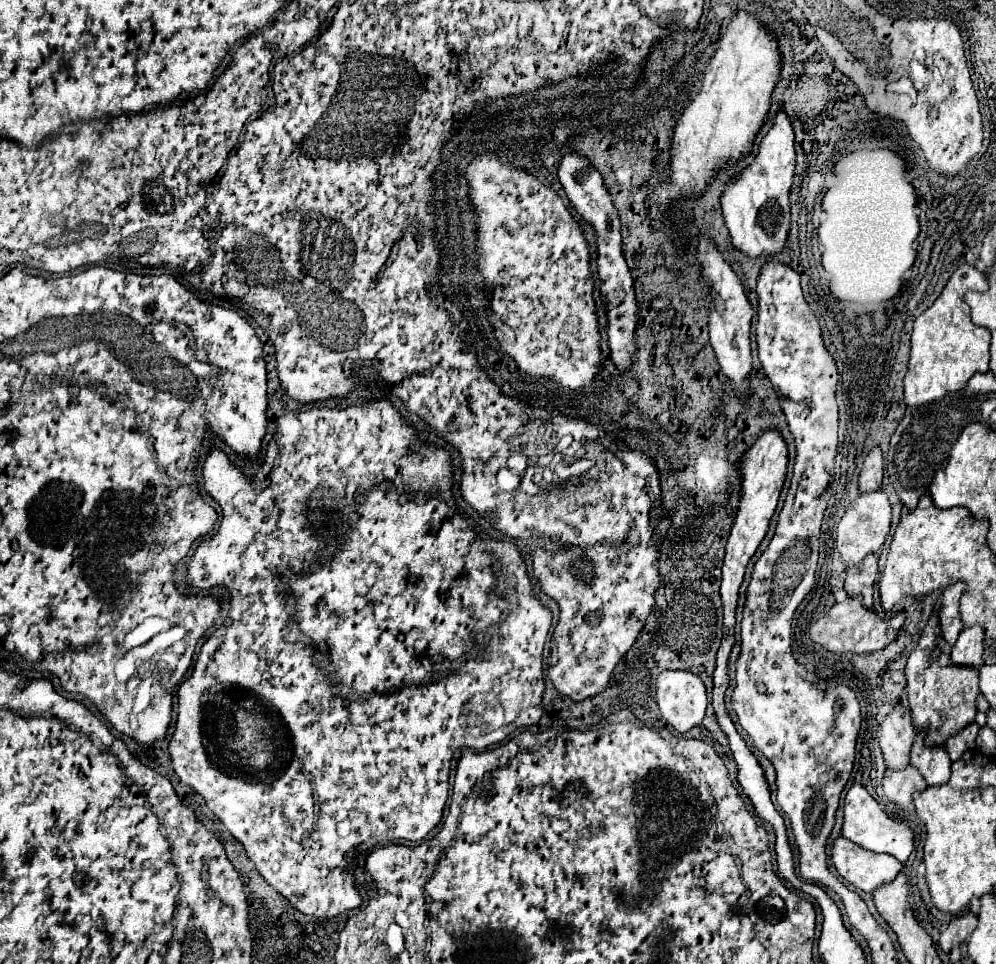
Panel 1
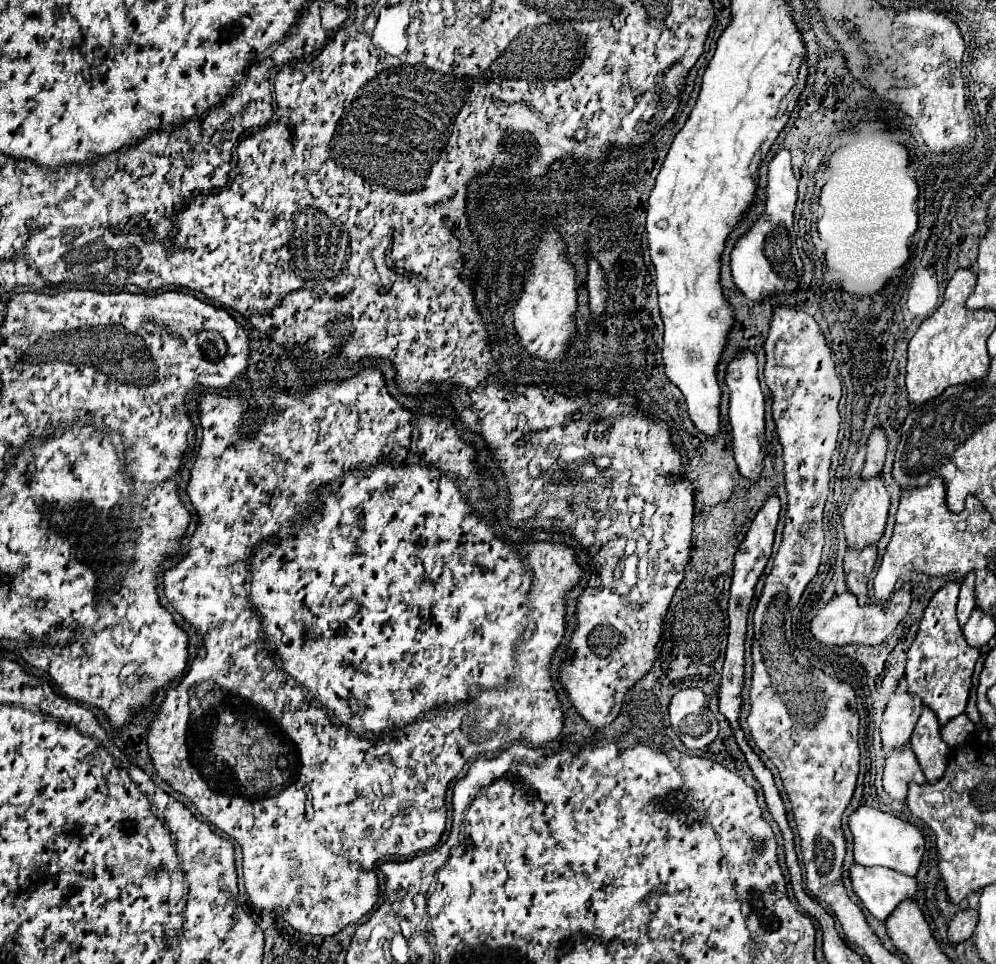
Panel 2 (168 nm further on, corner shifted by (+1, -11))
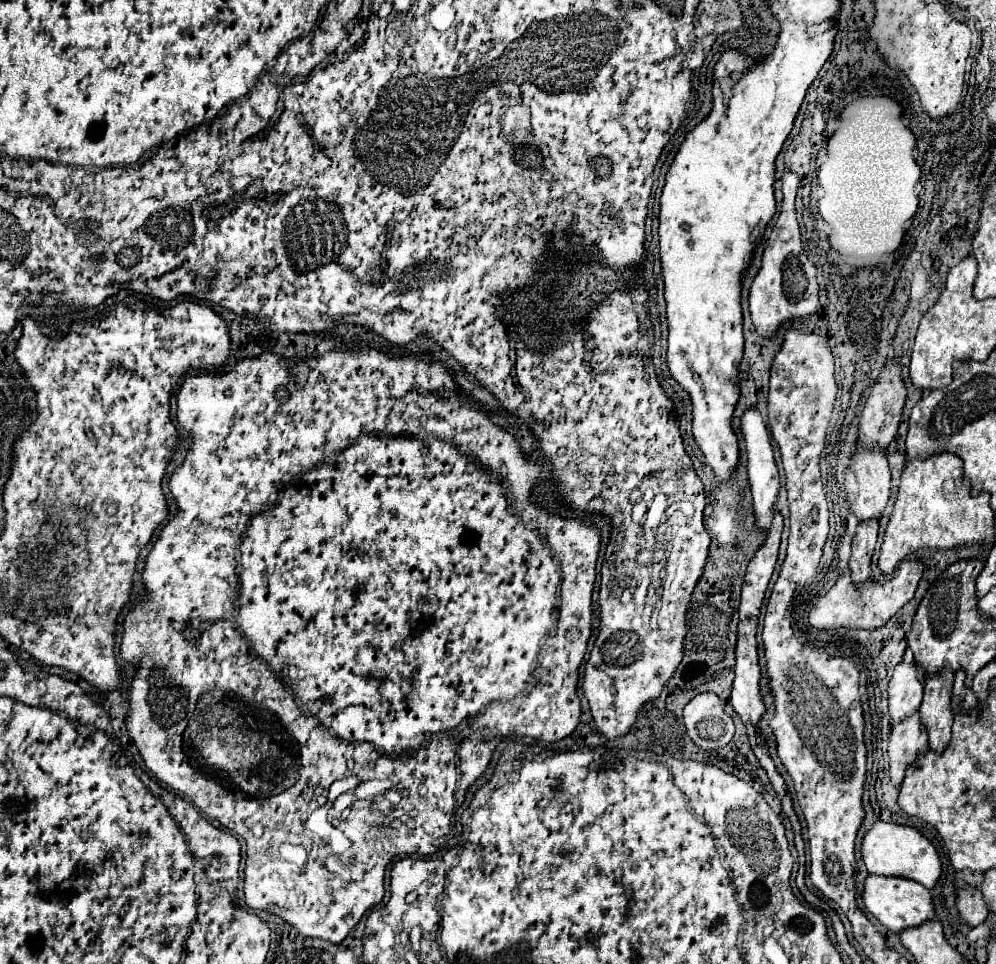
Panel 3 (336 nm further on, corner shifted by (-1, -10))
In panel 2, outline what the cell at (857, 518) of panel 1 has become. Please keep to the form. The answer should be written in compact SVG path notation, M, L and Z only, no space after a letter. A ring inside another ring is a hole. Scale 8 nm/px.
M880 477L862 481L842 517L848 547L864 549L868 545L876 545L884 535L888 509L890 497L884 481Z

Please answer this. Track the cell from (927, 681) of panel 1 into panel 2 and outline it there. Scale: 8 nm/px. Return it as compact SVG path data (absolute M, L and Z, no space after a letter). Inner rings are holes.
M946 583L928 603L924 617L920 621L918 635L908 649L906 659L906 683L908 693L922 699L922 705L926 705L934 715L938 717L940 729L960 713L964 713L970 687L972 687L972 675L974 665L980 657L980 649L968 647L962 629L958 627L956 619L956 603L958 603L958 589L960 583Z

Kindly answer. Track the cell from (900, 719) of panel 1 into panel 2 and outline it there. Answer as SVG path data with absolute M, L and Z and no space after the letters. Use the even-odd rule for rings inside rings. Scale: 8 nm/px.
M896 691L884 711L882 721L882 745L886 749L902 749L910 745L910 735L914 733L916 721L922 713L918 699L910 697L906 691Z

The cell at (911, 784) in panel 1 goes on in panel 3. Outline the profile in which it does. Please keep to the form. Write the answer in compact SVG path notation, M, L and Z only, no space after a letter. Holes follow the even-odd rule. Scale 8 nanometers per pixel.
M918 712L904 718L904 722L894 724L888 754L890 754L890 776L892 784L900 786L904 780L904 770L912 764L918 754L928 750L928 734L924 734L924 724L920 722Z

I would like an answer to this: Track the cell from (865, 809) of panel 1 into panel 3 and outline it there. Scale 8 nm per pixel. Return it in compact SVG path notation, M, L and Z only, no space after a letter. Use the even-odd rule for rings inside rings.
M878 820L862 840L862 858L870 874L908 878L926 888L934 888L942 874L942 864L932 842L912 826L900 826Z

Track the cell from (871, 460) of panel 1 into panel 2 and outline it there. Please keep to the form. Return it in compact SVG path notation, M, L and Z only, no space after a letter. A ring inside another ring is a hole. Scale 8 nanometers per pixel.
M874 429L872 435L868 437L868 453L866 453L866 463L862 469L862 479L872 479L874 475L882 473L884 467L884 455L886 455L886 435L882 429Z

